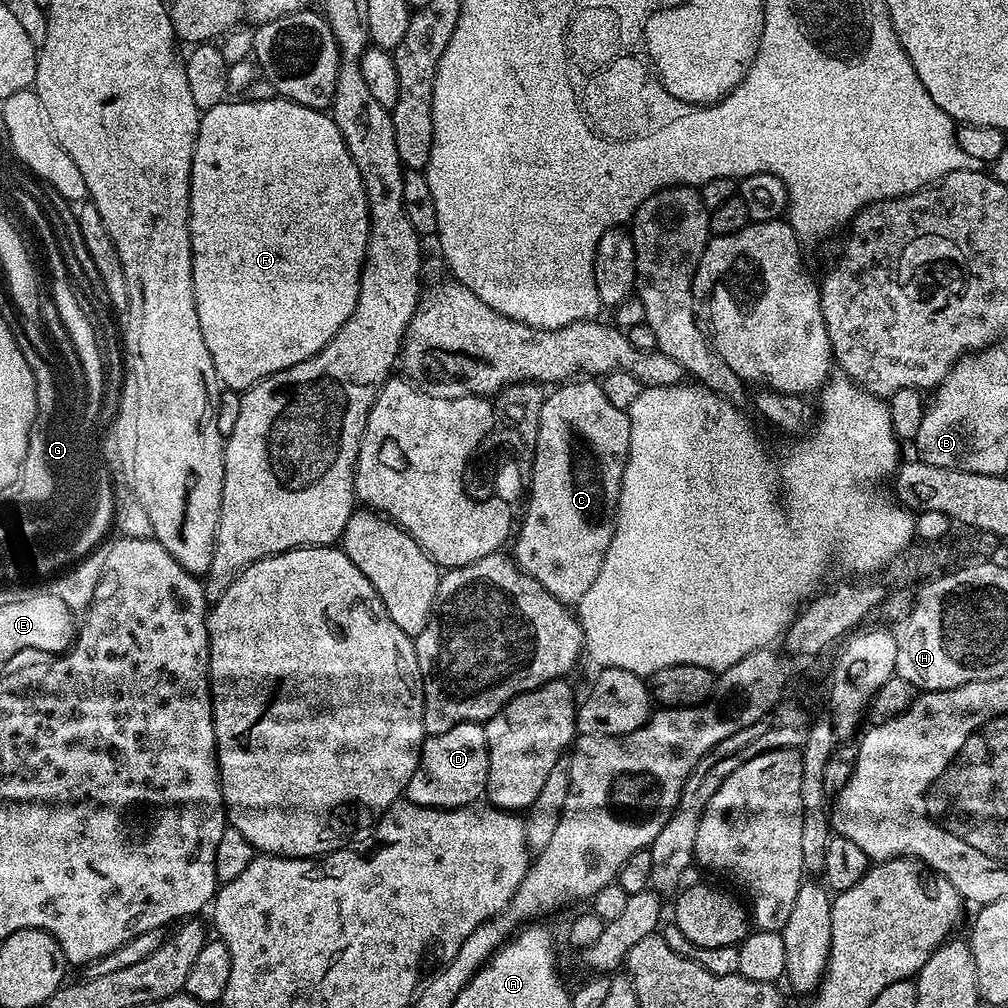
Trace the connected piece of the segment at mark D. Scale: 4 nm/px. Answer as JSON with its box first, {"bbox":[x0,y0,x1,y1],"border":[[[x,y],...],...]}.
{"bbox":[406,724,488,808],"border":[[[459,724],[442,734],[428,736],[420,748],[420,761],[408,783],[406,798],[427,808],[461,808],[475,804],[485,795],[488,787],[488,743],[484,724]]]}

